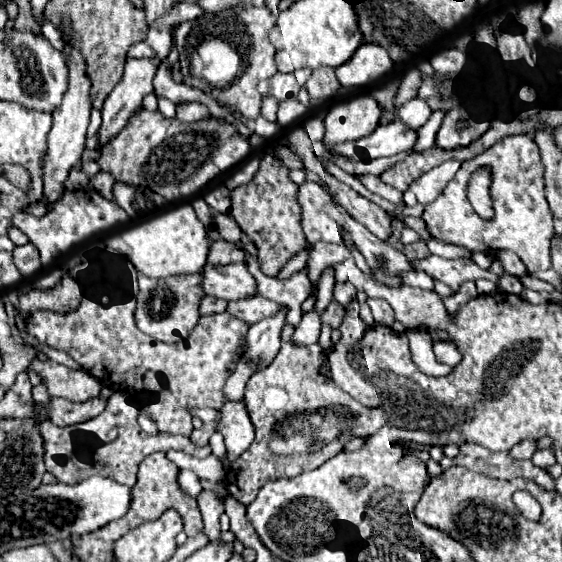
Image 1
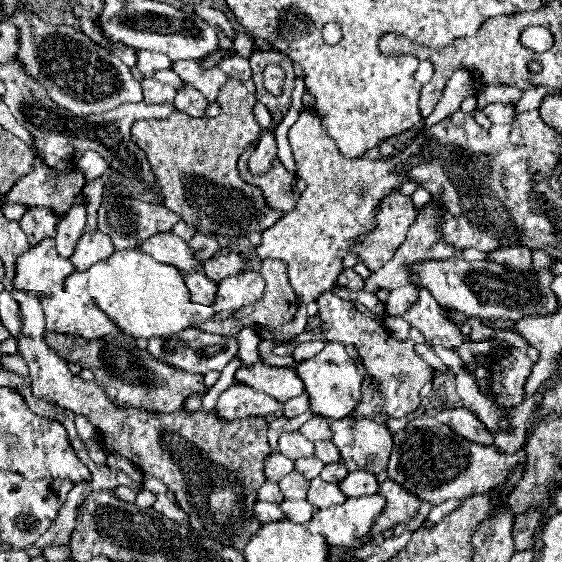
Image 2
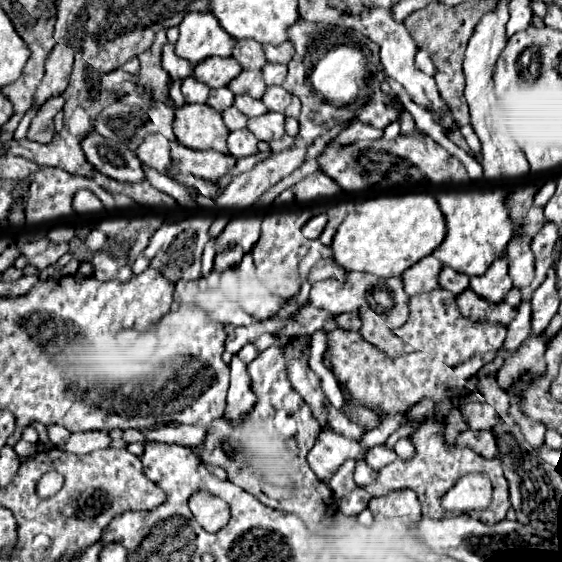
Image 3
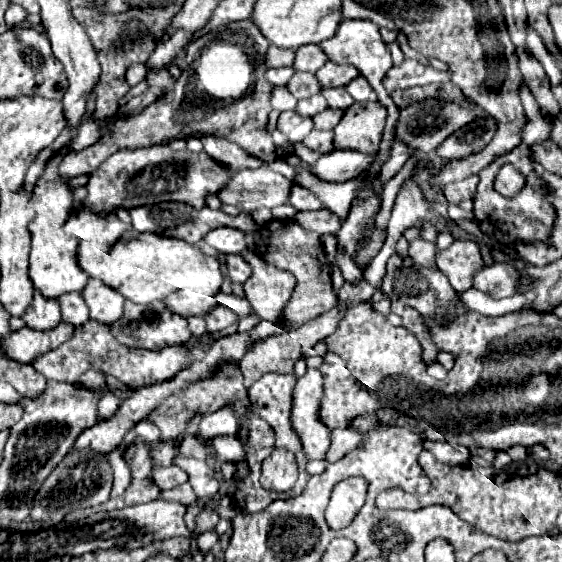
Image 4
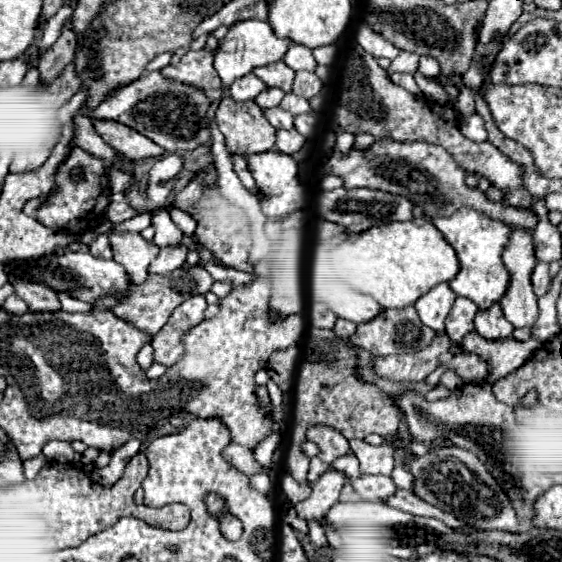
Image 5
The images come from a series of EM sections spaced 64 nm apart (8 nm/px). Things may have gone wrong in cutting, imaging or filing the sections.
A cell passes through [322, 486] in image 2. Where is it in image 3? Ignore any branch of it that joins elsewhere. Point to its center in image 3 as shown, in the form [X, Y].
[217, 73]

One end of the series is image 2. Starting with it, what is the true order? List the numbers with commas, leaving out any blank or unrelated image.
2, 5, 4, 3, 1

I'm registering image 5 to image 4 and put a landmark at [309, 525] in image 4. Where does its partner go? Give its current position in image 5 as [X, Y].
[257, 536]

